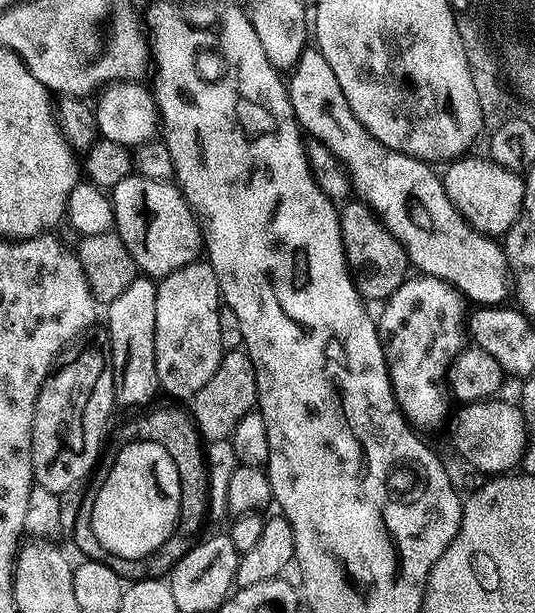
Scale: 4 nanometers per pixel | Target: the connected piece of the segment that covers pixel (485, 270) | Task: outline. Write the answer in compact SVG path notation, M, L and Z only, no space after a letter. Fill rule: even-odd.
M306 48L302 51L301 55L297 60L296 66L293 67L291 73L287 78L287 89L289 92L289 103L291 104L291 108L295 112L295 116L297 117L297 123L302 128L302 131L310 139L317 139L322 142L322 144L326 145L327 148L330 149L330 152L334 154L334 156L338 159L338 161L342 162L345 166L345 169L348 171L349 175L352 178L352 187L355 189L355 194L360 201L364 202L366 206L372 207L373 210L376 210L378 215L383 216L383 221L385 223L386 228L393 233L394 236L399 240L399 244L405 251L407 252L407 256L409 257L410 263L414 267L417 266L422 275L428 276L430 278L438 278L439 280L443 280L449 286L454 286L458 292L458 294L464 296L466 299L469 298L476 304L478 307L482 306L501 306L504 303L504 298L511 294L511 275L509 272L509 262L505 259L504 249L500 245L497 246L492 237L488 234L481 234L479 231L469 223L459 211L455 208L455 204L451 204L451 200L447 196L447 192L445 191L445 184L440 173L437 174L432 165L428 162L421 161L420 158L412 158L411 156L407 156L406 154L400 154L397 150L389 150L386 146L381 143L379 140L375 140L371 136L371 132L367 132L367 128L363 128L363 124L357 119L355 116L355 112L351 112L351 108L347 104L347 96L343 96L343 88L339 88L339 80L335 80L335 72L331 72L331 64L327 64L327 60L323 56L323 52L316 48Z

